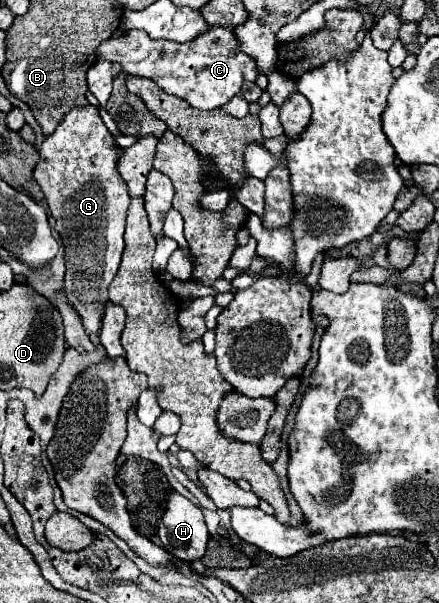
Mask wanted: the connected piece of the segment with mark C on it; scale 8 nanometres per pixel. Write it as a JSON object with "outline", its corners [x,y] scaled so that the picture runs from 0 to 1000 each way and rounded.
{"outline":[[[481,45],[467,58],[431,71],[349,68],[330,51],[285,51],[276,61],[253,61],[221,78],[221,95],[239,101],[267,101],[294,124],[349,131],[376,154],[421,164],[444,181],[490,181],[513,174],[544,154],[554,134],[581,134],[581,101],[549,88],[531,48]]]}

